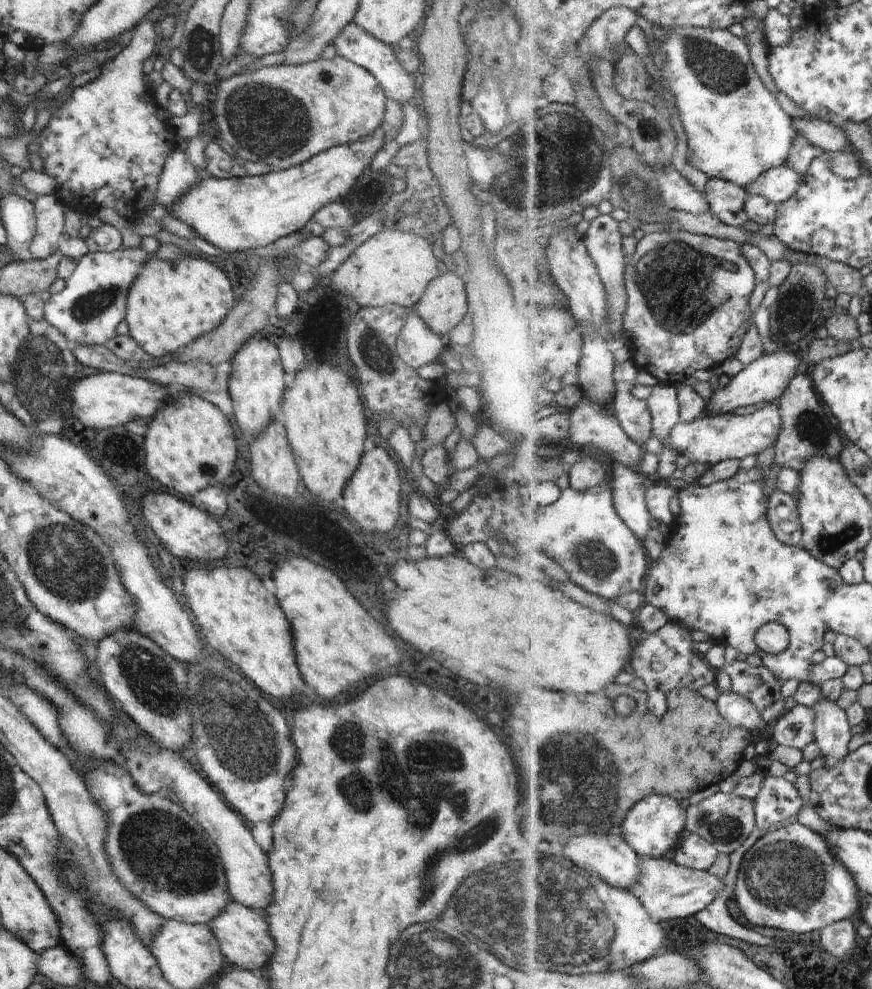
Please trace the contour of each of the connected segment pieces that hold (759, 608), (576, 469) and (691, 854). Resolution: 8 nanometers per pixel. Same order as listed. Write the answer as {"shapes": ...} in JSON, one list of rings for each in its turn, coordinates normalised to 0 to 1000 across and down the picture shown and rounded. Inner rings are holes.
{"shapes":[[[[867,470],[833,486],[813,491],[805,491],[798,486],[779,496],[781,525],[778,534],[772,534],[771,545],[750,568],[748,580],[744,580],[739,599],[741,611],[761,617],[771,628],[780,628],[794,637],[810,639],[820,651],[841,653],[857,663],[870,662],[875,671],[898,690],[907,687],[917,691],[933,690],[933,661],[943,658],[945,651],[956,644],[945,622],[947,605],[953,598],[963,597],[970,588],[963,576],[936,564],[930,556],[905,551],[890,542],[884,529],[883,502],[878,499],[876,479],[874,471]],[[881,629],[894,629],[905,638],[906,651],[900,658],[882,661],[867,651],[869,637]]],[[[670,455],[670,461],[654,472],[653,485],[656,493],[663,495],[663,497],[674,497],[681,491],[688,491],[688,489],[698,487],[695,475],[690,471],[692,468],[677,462]]],[[[788,842],[774,859],[773,870],[781,875],[810,882],[823,872],[826,863],[827,861],[821,859],[821,855],[817,855],[811,847]]]]}

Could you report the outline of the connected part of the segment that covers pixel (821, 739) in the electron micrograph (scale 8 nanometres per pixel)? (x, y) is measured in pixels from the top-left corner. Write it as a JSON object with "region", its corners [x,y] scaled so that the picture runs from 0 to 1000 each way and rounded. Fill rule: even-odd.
{"region":[[[945,704],[936,714],[937,727],[936,727],[936,751],[942,756],[942,764],[945,766],[947,775],[961,775],[963,770],[968,770],[972,764],[975,764],[975,750],[977,750],[977,744],[981,743],[981,736],[974,729],[972,719],[960,709],[952,708],[952,706]]]}

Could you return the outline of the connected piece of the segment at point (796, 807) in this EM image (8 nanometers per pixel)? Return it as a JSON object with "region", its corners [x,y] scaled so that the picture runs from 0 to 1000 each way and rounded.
{"region":[[[885,785],[877,787],[874,798],[865,809],[868,836],[874,837],[876,841],[917,823],[920,813],[924,813],[913,793],[901,787]]]}

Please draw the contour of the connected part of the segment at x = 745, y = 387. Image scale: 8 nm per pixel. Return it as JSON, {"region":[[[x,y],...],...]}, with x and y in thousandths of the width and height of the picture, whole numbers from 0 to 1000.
{"region":[[[904,350],[893,351],[888,358],[876,358],[867,366],[856,370],[853,374],[839,383],[833,392],[823,392],[817,404],[813,406],[813,417],[823,419],[841,418],[844,413],[851,411],[865,411],[886,407],[890,403],[896,403],[906,387],[915,378],[915,371],[919,365],[916,357],[907,354]]]}

